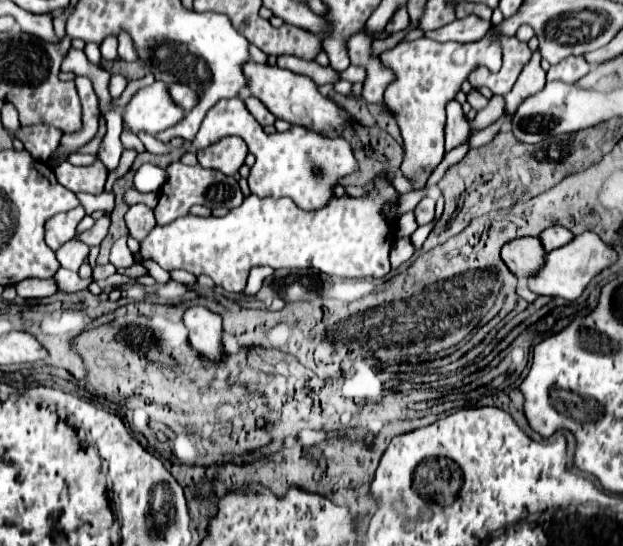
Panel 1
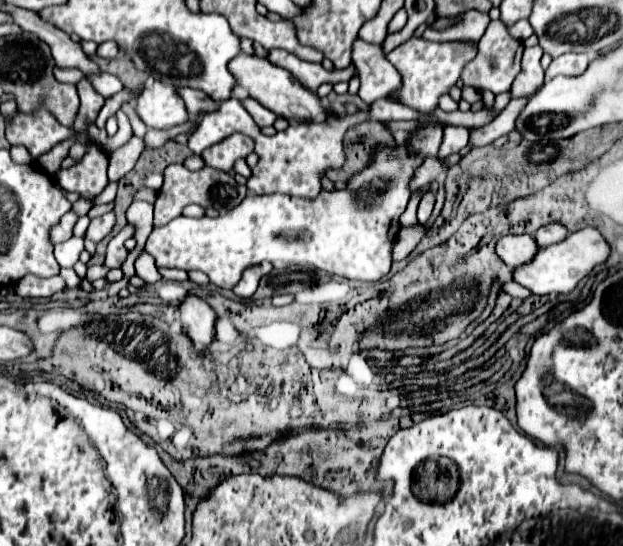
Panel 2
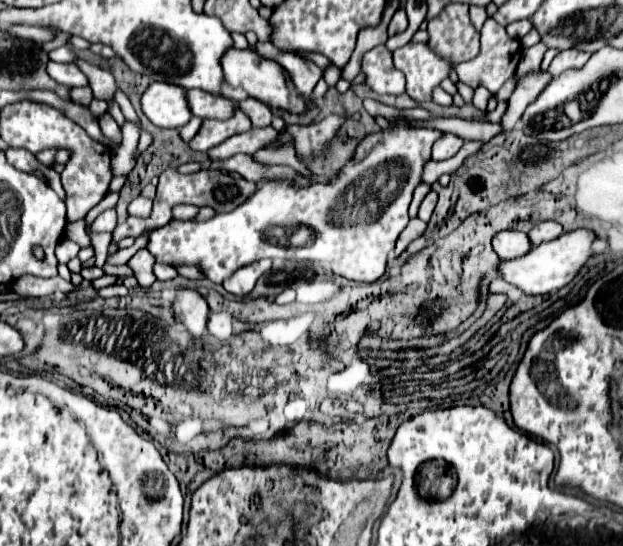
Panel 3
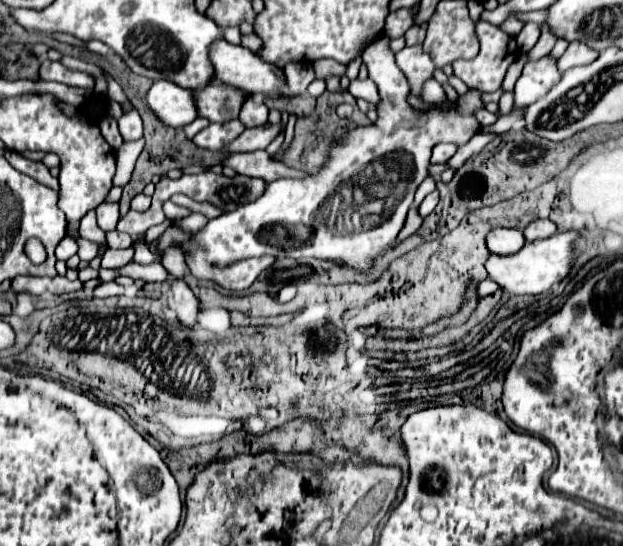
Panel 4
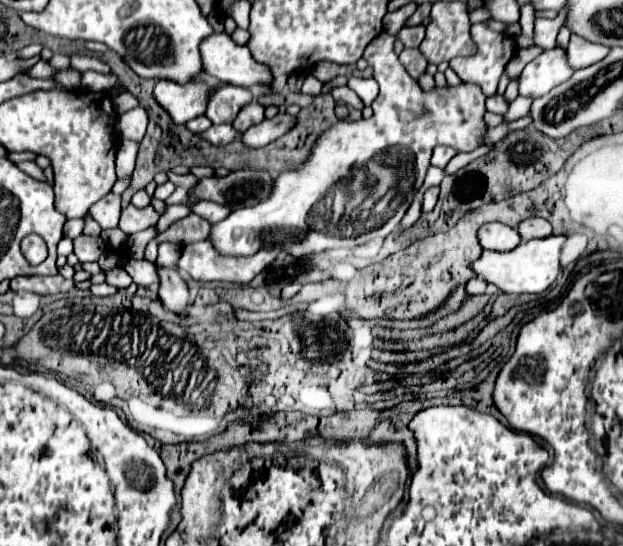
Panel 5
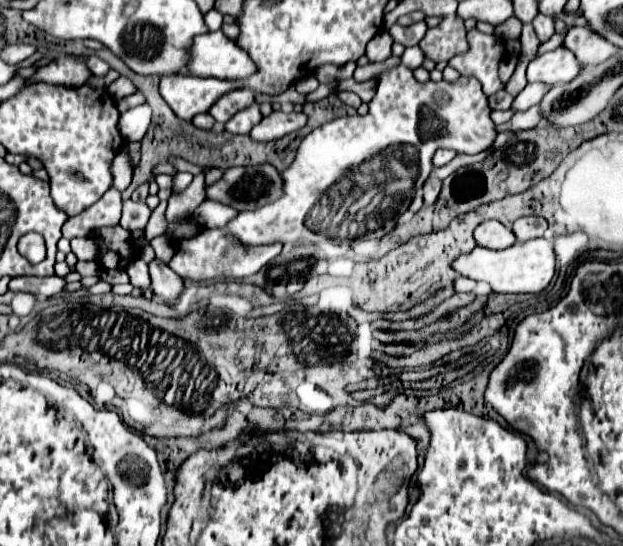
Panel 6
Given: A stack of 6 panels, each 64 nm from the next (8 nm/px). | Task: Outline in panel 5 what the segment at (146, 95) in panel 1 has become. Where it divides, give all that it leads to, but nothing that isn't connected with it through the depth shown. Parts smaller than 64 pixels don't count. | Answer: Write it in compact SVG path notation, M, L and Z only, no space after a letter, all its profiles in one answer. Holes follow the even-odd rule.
M158 80L154 88L154 98L162 104L164 110L168 110L176 124L186 124L206 112L206 104L214 90L214 86L208 86L202 80L192 80L186 84Z

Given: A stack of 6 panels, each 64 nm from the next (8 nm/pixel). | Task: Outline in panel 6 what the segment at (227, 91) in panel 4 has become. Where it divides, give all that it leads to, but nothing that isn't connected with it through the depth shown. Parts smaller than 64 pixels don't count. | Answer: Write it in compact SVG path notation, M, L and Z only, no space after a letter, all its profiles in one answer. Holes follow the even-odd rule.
M238 88L232 90L228 94L224 94L220 100L216 100L216 104L210 108L210 114L216 118L218 124L228 122L236 112L248 108L254 102L254 94L248 88Z

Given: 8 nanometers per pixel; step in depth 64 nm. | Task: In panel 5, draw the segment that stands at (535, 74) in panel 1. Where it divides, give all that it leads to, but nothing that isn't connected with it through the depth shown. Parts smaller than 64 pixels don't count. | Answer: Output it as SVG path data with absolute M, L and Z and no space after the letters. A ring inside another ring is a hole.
M563 7L554 20L536 18L536 22L534 22L534 42L536 42L536 46L540 46L544 50L550 50L550 48L556 46L556 34L558 34L560 26L564 24L566 14L567 7Z

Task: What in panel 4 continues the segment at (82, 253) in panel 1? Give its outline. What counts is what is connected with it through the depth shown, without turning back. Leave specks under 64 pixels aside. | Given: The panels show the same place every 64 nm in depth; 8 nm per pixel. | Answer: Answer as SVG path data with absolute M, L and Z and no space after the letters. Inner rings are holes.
M66 236L66 238L58 244L58 248L56 248L56 258L58 258L58 260L68 260L70 256L76 254L76 250L78 250L76 240L70 238L70 236Z

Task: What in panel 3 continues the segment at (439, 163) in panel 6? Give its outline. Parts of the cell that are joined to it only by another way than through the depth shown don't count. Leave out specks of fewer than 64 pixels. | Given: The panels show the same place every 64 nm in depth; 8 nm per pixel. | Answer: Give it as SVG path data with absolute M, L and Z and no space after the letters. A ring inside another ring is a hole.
M446 134L432 146L431 158L433 160L446 160L452 158L460 148L460 138L456 134Z

